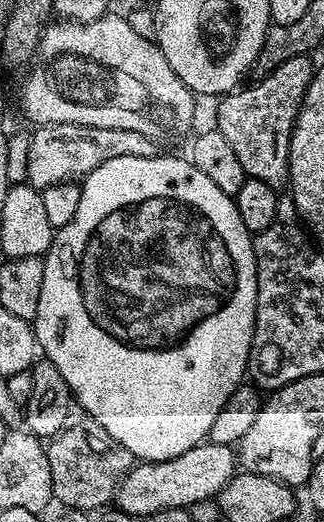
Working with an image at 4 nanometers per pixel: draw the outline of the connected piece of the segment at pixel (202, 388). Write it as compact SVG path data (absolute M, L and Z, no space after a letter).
M155 154L152 157L111 158L108 162L102 163L83 178L80 184L78 211L74 213L74 218L70 218L70 222L66 222L66 226L55 229L52 245L42 256L44 261L42 294L38 294L38 314L34 321L39 351L42 353L43 359L48 360L54 366L58 366L58 374L62 374L62 378L66 378L75 403L79 407L81 404L88 411L87 419L102 430L106 430L106 434L110 434L110 438L114 438L122 446L126 446L126 450L130 450L130 454L137 461L169 460L178 454L186 454L186 450L190 450L194 446L205 443L208 440L210 426L214 426L214 418L218 418L218 414L226 406L230 394L234 394L234 390L239 388L245 379L248 370L248 355L250 354L252 335L254 334L254 322L256 321L256 259L252 249L252 238L253 233L246 230L246 226L242 222L242 214L238 214L238 206L233 197L228 196L222 190L218 190L218 186L214 186L214 182L210 182L210 178L206 178L206 174L202 174L202 170L198 170L198 166L194 166L191 159L184 157L183 160L180 156L162 156L162 154Z

